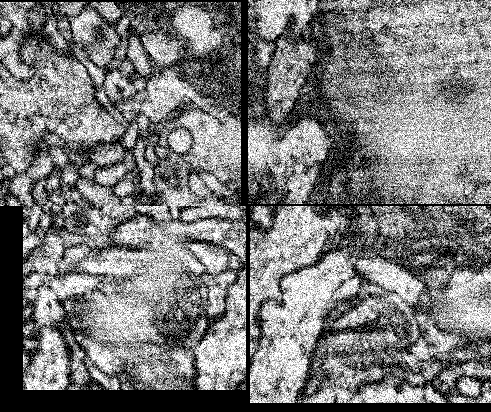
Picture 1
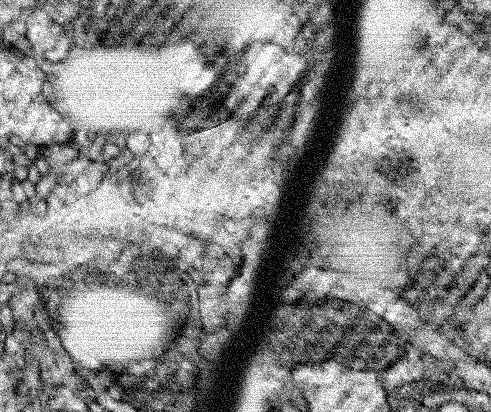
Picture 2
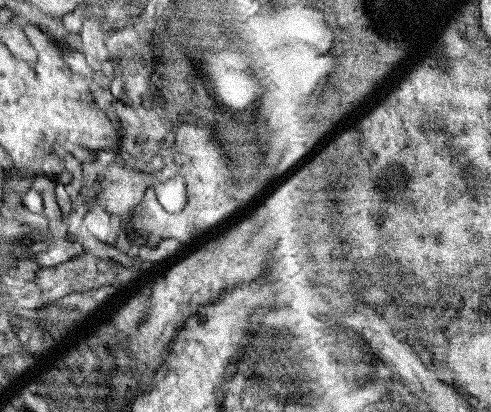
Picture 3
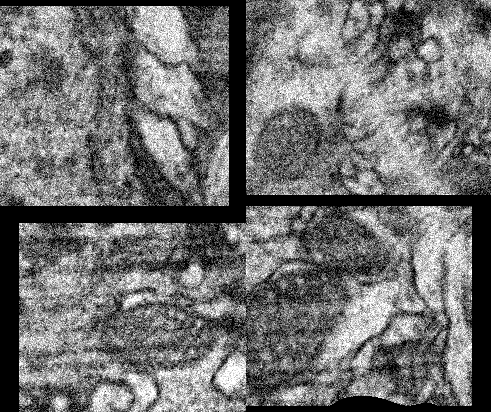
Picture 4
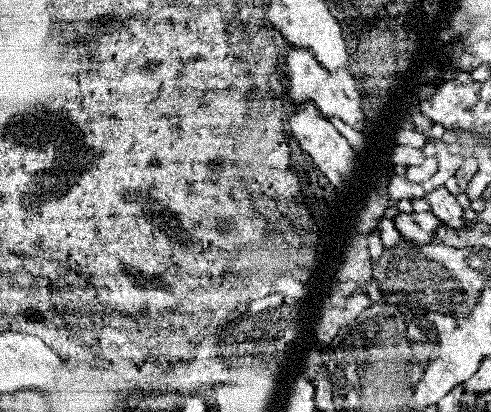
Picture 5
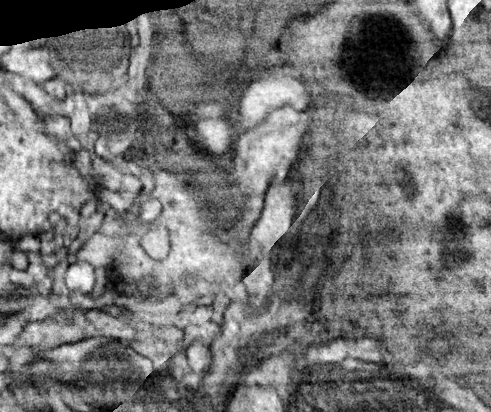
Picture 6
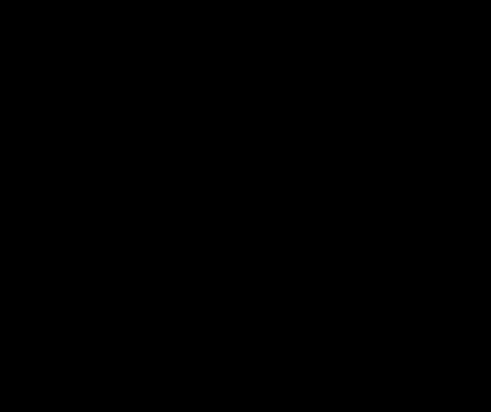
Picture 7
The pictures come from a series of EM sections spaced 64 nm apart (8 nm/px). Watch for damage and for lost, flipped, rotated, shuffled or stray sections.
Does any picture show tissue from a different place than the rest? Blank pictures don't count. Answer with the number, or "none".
none

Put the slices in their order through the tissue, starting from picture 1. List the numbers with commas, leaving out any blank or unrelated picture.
1, 2, 3, 6, 5, 4

